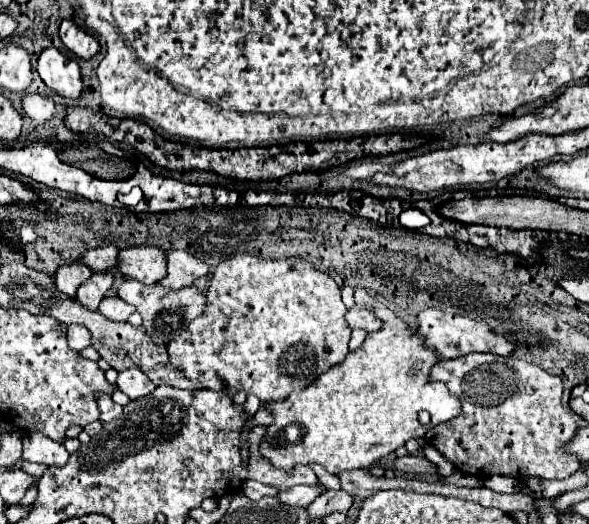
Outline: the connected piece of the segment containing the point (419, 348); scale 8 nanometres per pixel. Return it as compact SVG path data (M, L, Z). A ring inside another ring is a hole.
M355 288L355 304L371 306L377 316L383 320L383 326L377 332L367 334L361 348L349 352L345 360L325 374L321 374L313 384L309 384L303 392L295 392L287 396L283 402L269 402L267 408L273 412L275 422L267 426L267 440L261 444L261 454L271 460L275 468L291 472L297 464L319 462L331 474L351 470L351 468L367 468L383 456L389 456L399 446L405 446L411 438L425 436L435 424L447 422L461 414L461 402L447 390L443 382L431 382L429 370L439 362L439 352L429 350L423 342L423 334L409 328L395 312L391 312L381 302L375 302L363 288ZM421 410L431 412L431 422L421 424L417 414Z

